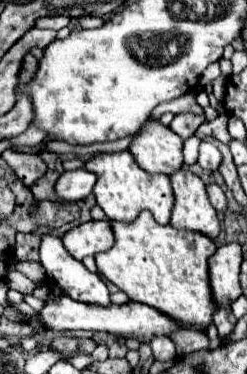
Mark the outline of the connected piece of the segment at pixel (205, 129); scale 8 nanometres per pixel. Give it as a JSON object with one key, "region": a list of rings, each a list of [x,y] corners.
{"region":[[[219,114],[215,120],[201,124],[201,128],[195,132],[195,136],[197,138],[201,138],[201,136],[213,136],[213,138],[217,138],[223,144],[229,144],[231,136],[227,132],[227,120],[229,120],[227,114]]]}

